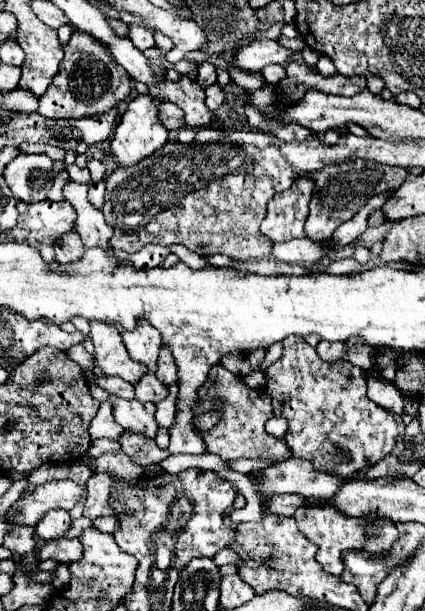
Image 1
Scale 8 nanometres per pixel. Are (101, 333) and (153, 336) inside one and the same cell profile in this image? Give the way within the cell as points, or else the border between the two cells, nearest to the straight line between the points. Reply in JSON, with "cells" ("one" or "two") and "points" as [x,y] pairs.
{"cells":"two","points":[[115,325],[120,331],[121,339],[124,346],[128,349],[132,360],[145,364],[145,367],[149,368],[149,373]]}

